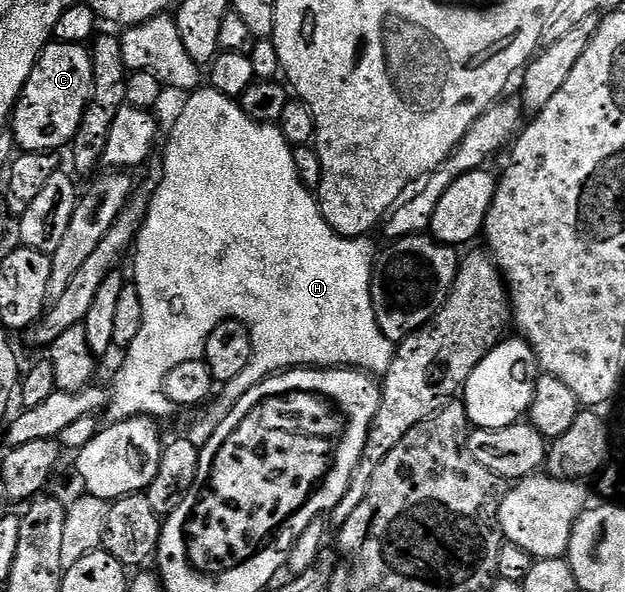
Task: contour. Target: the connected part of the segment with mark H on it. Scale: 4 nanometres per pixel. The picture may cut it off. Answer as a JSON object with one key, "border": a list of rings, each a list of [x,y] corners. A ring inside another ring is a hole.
{"border":[[[201,86],[188,93],[185,105],[173,124],[173,133],[165,144],[165,173],[157,184],[157,189],[149,196],[149,209],[145,215],[143,226],[137,232],[135,251],[133,256],[133,276],[131,282],[139,290],[139,302],[143,302],[143,326],[139,326],[139,335],[135,342],[131,342],[129,348],[124,349],[125,361],[121,369],[113,376],[113,388],[109,398],[107,416],[110,421],[130,420],[132,416],[156,418],[158,421],[165,420],[172,412],[175,405],[169,401],[165,393],[165,379],[175,366],[183,366],[183,362],[195,362],[202,359],[205,354],[205,343],[215,330],[225,320],[238,320],[245,324],[251,334],[251,357],[243,368],[242,373],[235,378],[226,381],[223,385],[222,398],[216,397],[209,405],[203,420],[193,425],[185,438],[199,450],[210,441],[211,435],[215,434],[219,423],[227,418],[227,414],[234,409],[234,403],[254,388],[260,380],[290,368],[351,368],[368,372],[370,374],[383,374],[391,366],[395,351],[394,341],[388,340],[379,330],[379,322],[375,318],[375,310],[371,302],[371,278],[373,277],[373,261],[375,259],[375,247],[369,238],[350,238],[341,236],[323,218],[321,205],[318,204],[316,195],[306,188],[299,174],[295,170],[295,158],[293,148],[286,142],[285,135],[280,127],[271,124],[261,124],[258,120],[252,120],[247,114],[243,114],[240,103],[232,96],[225,96],[219,90],[210,86]]]}

